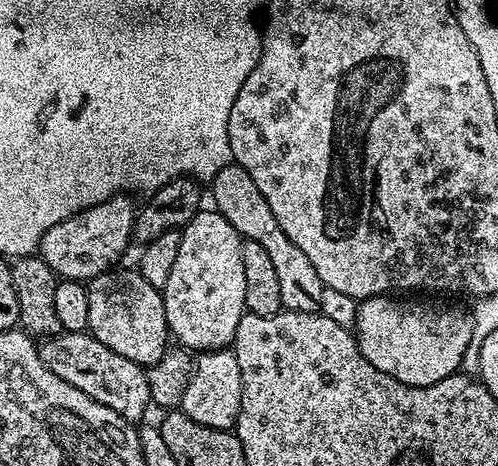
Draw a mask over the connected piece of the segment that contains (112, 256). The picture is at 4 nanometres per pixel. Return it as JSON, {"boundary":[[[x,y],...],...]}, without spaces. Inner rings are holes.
{"boundary":[[[118,193],[111,199],[105,199],[99,205],[88,207],[77,215],[59,221],[41,238],[40,258],[61,279],[88,281],[110,270],[121,259],[121,254],[128,249],[133,239],[133,222],[137,219],[138,208],[133,207],[132,198]]]}

